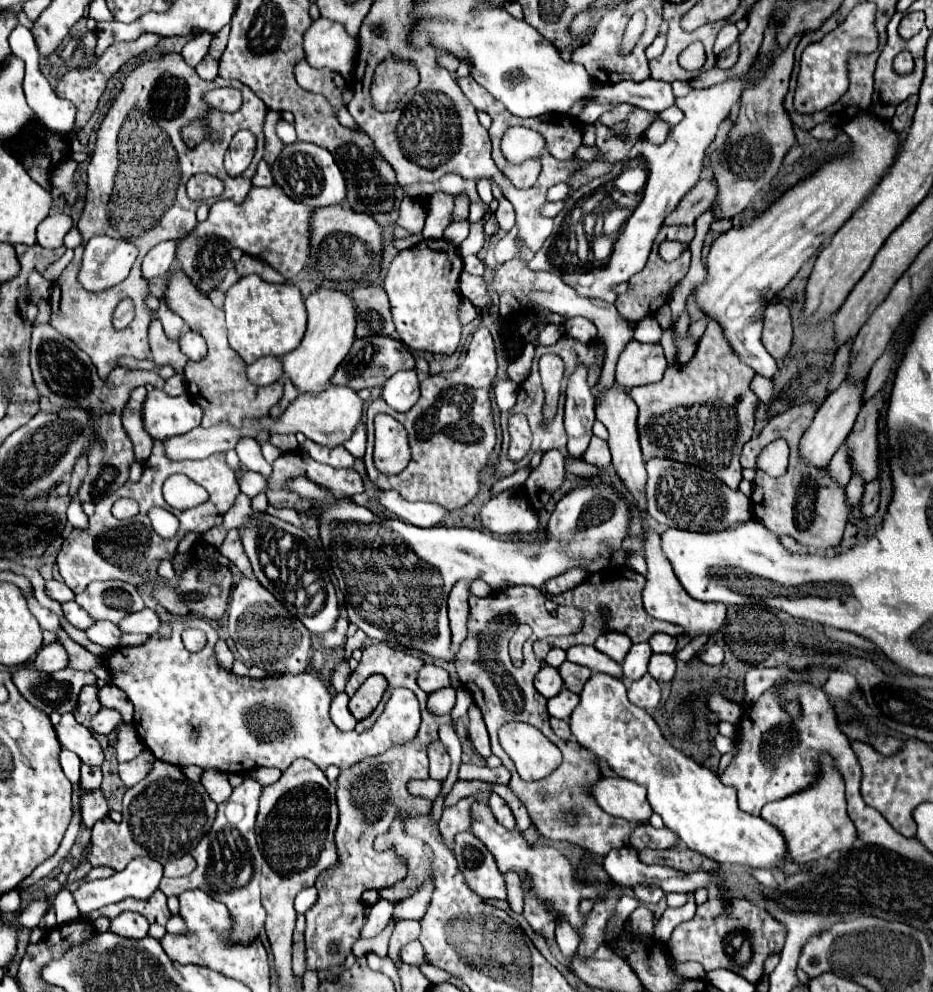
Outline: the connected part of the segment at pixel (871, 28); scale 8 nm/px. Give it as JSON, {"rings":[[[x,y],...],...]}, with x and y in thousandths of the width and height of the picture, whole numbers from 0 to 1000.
{"rings":[[[928,1],[914,7],[908,18],[880,41],[863,47],[859,55],[859,70],[852,90],[852,110],[856,114],[874,114],[895,104],[908,92],[906,59],[912,53],[927,55],[940,49],[940,31],[938,31],[938,5]]]}

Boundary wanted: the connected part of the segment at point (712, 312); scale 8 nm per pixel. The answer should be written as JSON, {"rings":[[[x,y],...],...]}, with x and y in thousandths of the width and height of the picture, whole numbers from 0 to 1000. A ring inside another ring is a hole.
{"rings":[[[934,112],[919,114],[919,118],[914,118],[904,128],[904,132],[910,136],[910,142],[912,142],[912,150],[906,156],[882,164],[869,178],[844,191],[818,215],[807,219],[805,225],[794,229],[783,229],[762,245],[758,265],[756,265],[758,281],[745,289],[747,307],[751,309],[753,318],[760,324],[768,324],[773,328],[775,338],[781,350],[786,352],[786,356],[792,360],[792,364],[803,368],[809,376],[824,382],[829,380],[829,376],[833,376],[833,366],[816,346],[820,309],[829,305],[831,297],[854,277],[861,265],[867,259],[871,259],[878,253],[878,249],[904,229],[904,225],[914,217],[914,213],[923,207],[923,203],[938,191],[938,186],[944,182],[944,178],[951,174],[951,170],[957,166],[964,154],[961,150],[964,134],[957,132],[953,124],[946,124],[942,118],[938,118]]]}

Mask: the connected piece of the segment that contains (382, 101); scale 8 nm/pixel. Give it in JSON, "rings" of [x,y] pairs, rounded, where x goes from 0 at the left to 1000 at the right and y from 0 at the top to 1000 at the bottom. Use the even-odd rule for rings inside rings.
{"rings":[[[415,59],[402,72],[398,98],[406,112],[421,112],[432,96],[447,86],[447,70],[428,59]]]}

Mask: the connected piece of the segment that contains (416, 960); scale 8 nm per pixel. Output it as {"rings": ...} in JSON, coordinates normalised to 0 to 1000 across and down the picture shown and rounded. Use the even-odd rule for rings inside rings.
{"rings":[[[441,949],[441,951],[436,951],[434,955],[430,955],[428,965],[430,965],[430,969],[434,969],[434,971],[438,971],[438,973],[447,973],[447,975],[456,971],[456,965],[453,965],[451,951],[449,951],[449,949]]]}

